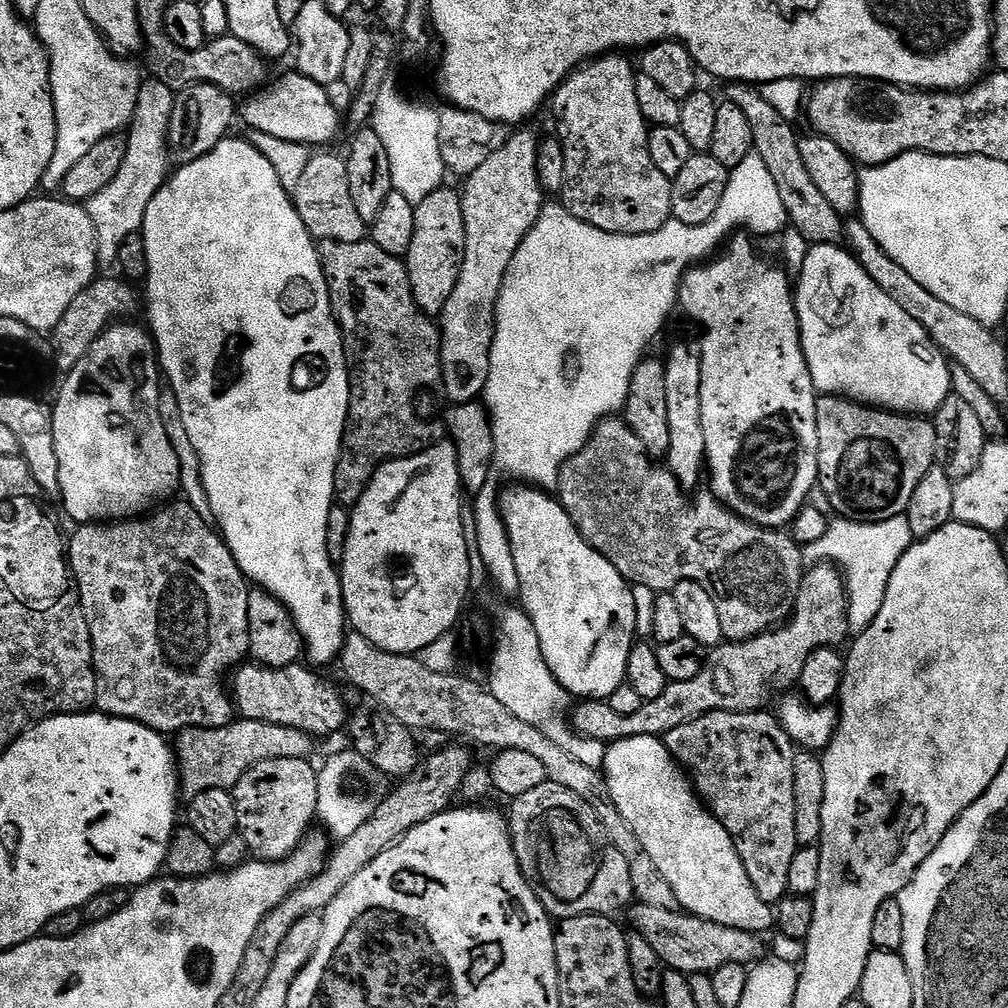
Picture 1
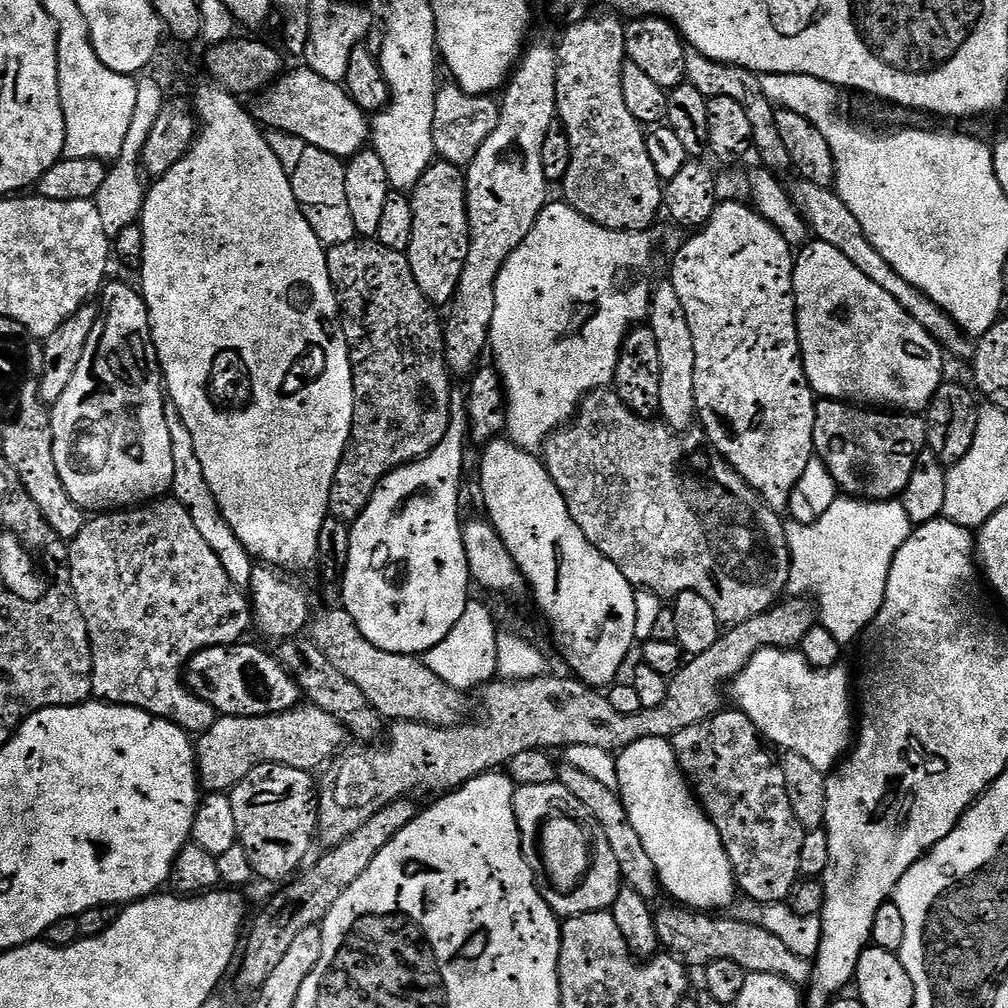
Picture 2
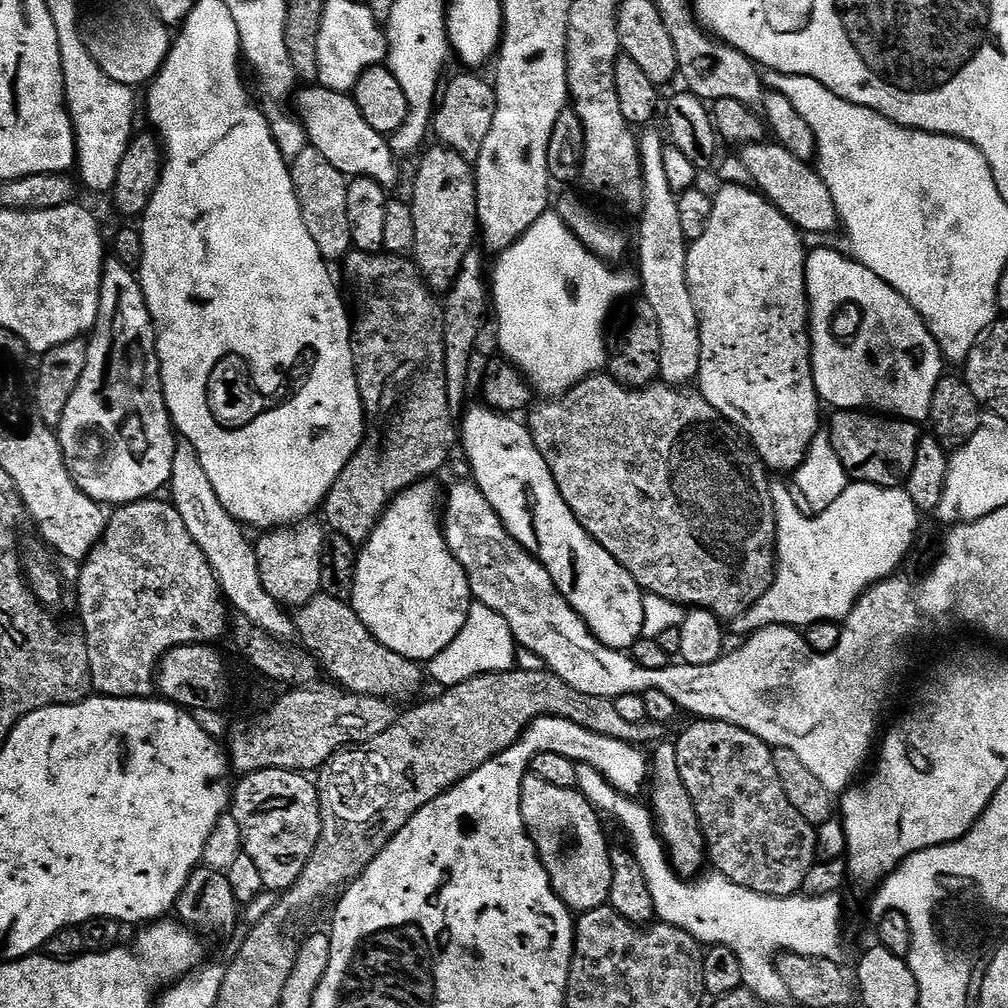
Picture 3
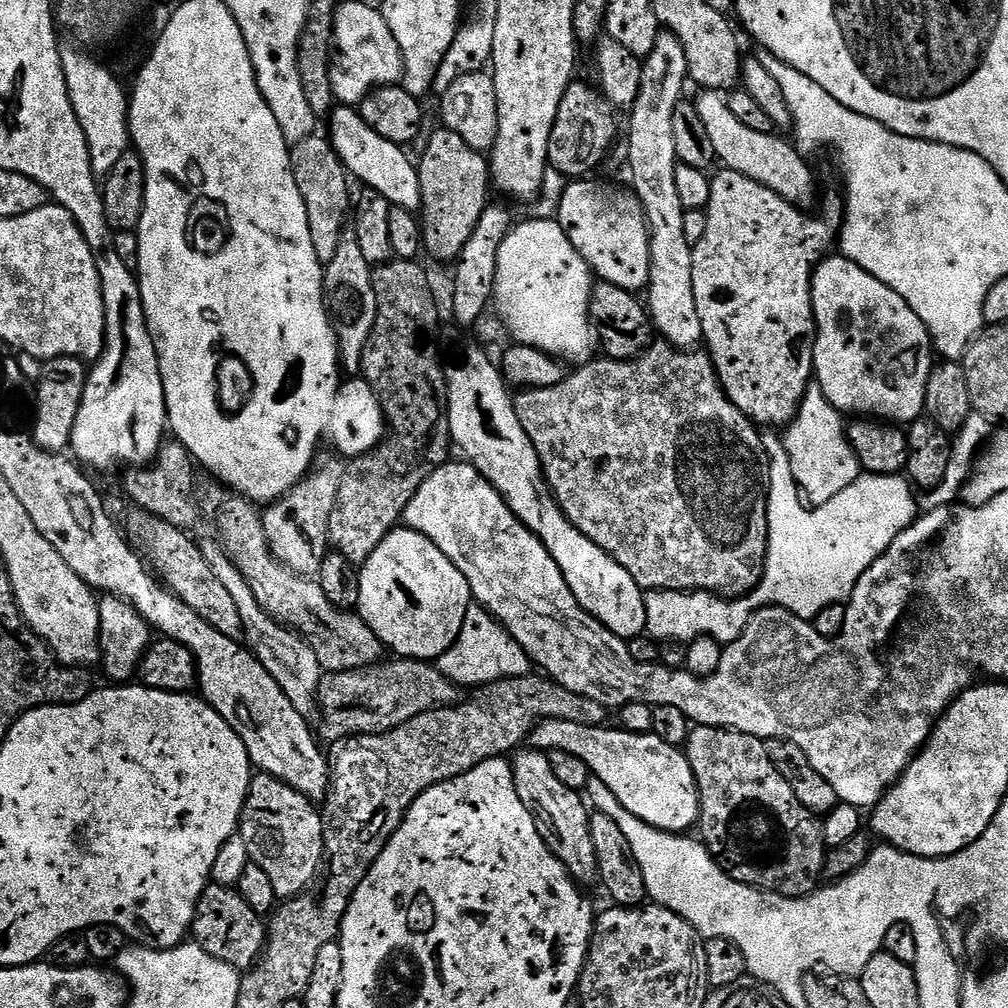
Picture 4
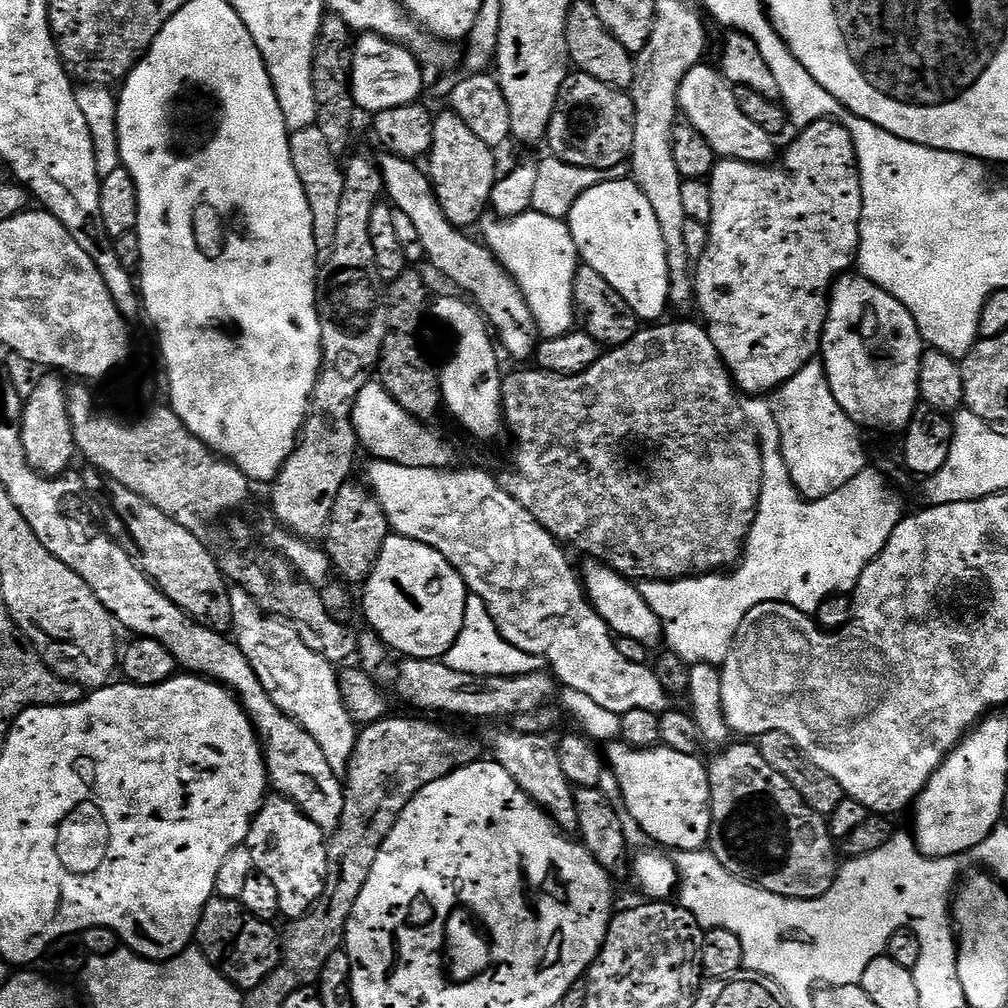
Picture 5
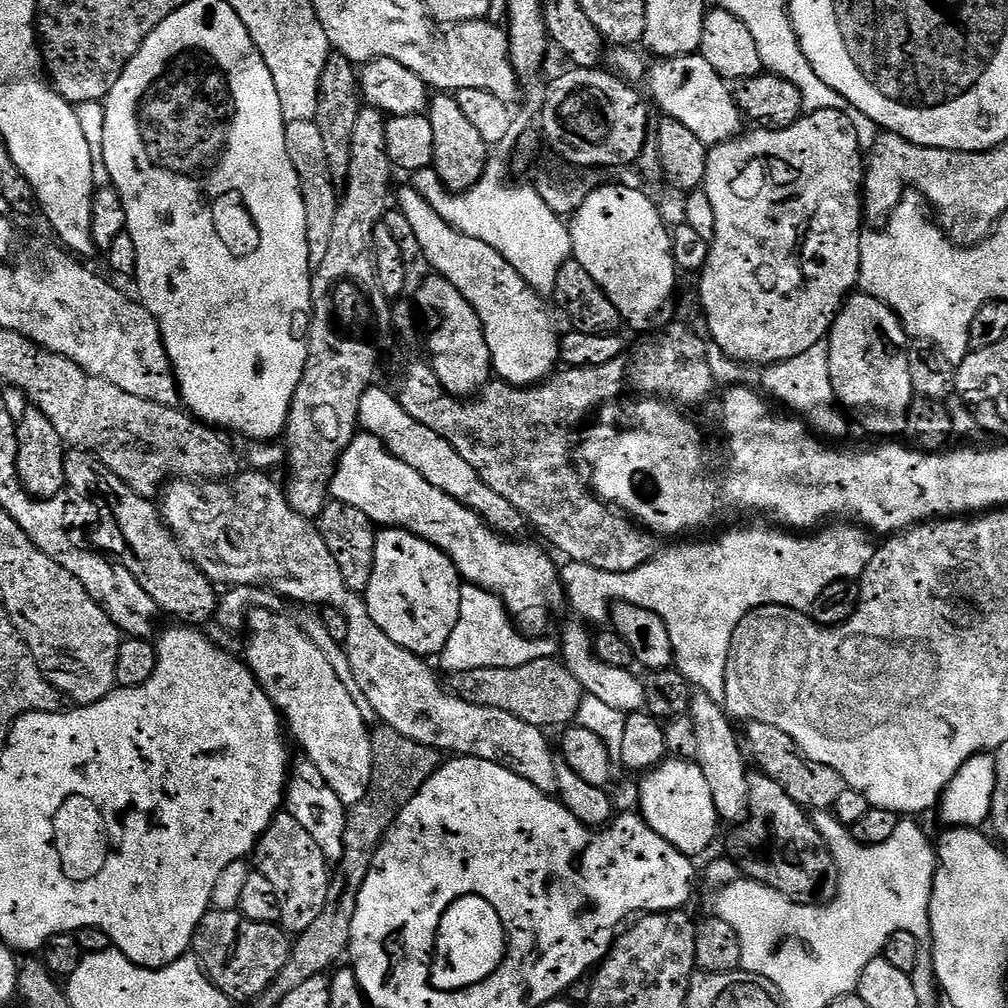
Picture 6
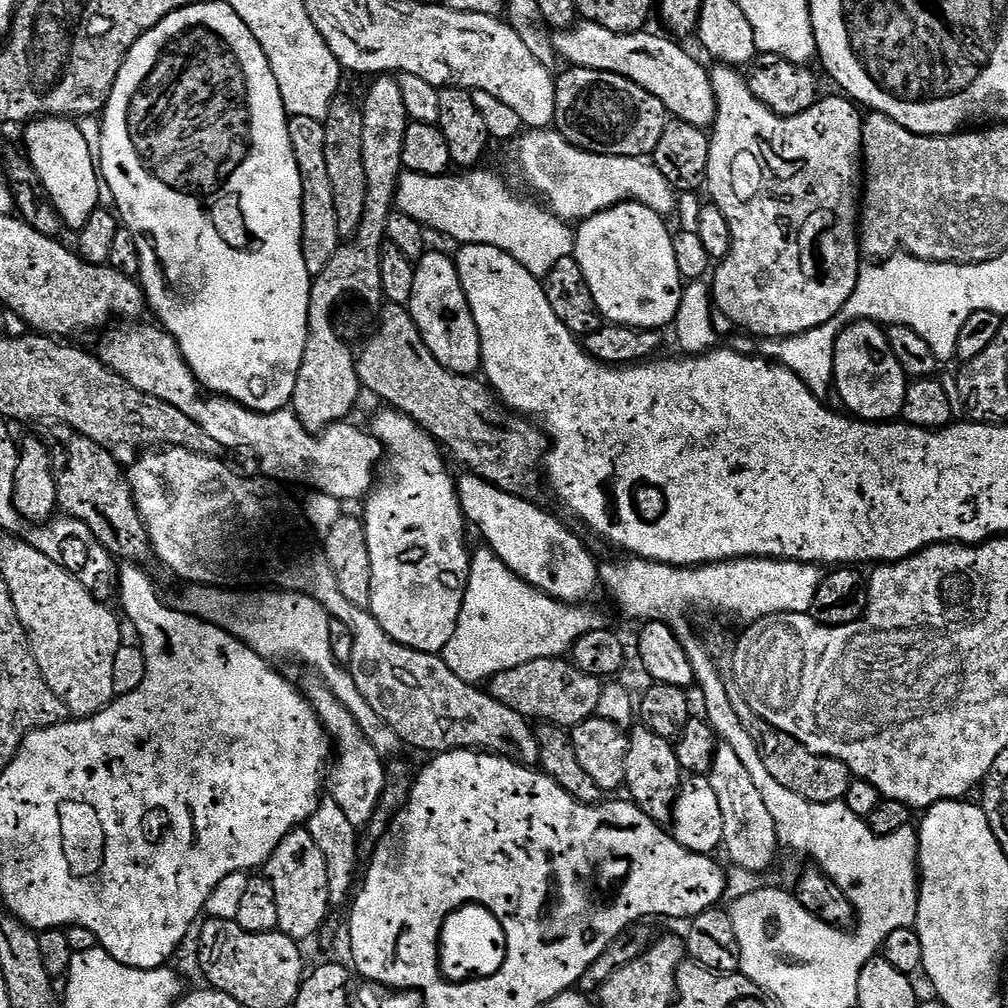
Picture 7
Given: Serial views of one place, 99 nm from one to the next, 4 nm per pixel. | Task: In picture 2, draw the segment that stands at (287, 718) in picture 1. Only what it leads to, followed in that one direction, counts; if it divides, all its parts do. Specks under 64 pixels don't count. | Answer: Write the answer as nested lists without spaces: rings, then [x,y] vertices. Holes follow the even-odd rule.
[[[237,642],[234,644],[220,644],[217,648],[204,648],[196,653],[191,660],[188,661],[186,669],[186,683],[188,688],[202,701],[210,706],[214,706],[214,710],[220,716],[269,716],[270,714],[282,714],[286,710],[297,707],[301,703],[302,693],[300,687],[296,684],[296,679],[280,665],[279,659],[275,655],[272,656],[268,652],[263,652],[260,648],[255,648],[249,642]]]

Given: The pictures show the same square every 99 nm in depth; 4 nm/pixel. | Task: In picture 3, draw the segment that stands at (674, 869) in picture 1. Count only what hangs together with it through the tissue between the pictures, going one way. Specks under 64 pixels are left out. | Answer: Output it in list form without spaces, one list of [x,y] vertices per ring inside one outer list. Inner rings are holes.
[[[657,743],[654,751],[650,756],[650,770],[653,778],[651,788],[654,784],[652,788],[653,805],[651,804],[651,807],[654,809],[654,819],[658,825],[658,831],[665,845],[667,845],[673,868],[681,876],[692,878],[701,871],[699,868],[706,864],[704,831],[700,828],[698,814],[694,810],[690,794],[682,782],[682,774],[678,774],[678,758],[676,757],[675,743]]]

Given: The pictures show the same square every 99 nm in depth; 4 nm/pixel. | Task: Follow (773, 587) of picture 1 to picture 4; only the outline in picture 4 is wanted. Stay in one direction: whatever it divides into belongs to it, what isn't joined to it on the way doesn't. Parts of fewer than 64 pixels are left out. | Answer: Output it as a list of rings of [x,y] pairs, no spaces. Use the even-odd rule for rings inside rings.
[[[660,338],[632,360],[599,359],[581,363],[577,367],[580,369],[569,371],[558,386],[526,388],[515,393],[518,422],[522,422],[522,430],[526,430],[530,442],[534,442],[552,497],[571,524],[586,534],[594,546],[606,550],[640,588],[653,592],[713,592],[725,598],[748,595],[759,585],[767,558],[768,456],[763,449],[761,433],[724,395],[707,351],[675,348]]]

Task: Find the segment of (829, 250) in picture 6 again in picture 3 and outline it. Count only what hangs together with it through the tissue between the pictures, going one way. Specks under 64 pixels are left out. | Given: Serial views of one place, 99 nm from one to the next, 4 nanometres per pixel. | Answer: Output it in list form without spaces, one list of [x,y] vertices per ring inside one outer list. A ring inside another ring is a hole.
[[[728,184],[725,188],[714,192],[710,223],[702,233],[702,238],[689,243],[688,257],[686,258],[686,278],[690,286],[690,298],[694,298],[694,306],[698,310],[700,337],[702,338],[698,391],[701,396],[706,398],[706,402],[710,402],[710,406],[714,406],[714,410],[718,410],[718,414],[723,420],[730,421],[732,427],[751,444],[752,450],[759,454],[764,467],[773,473],[795,473],[807,457],[811,443],[814,442],[817,433],[822,428],[822,420],[820,424],[822,401],[816,392],[816,383],[812,377],[812,337],[808,323],[808,287],[804,273],[806,247],[804,248],[803,239],[805,240],[805,237],[800,229],[794,227],[786,218],[786,214],[779,212],[755,187],[743,188],[740,184]]]

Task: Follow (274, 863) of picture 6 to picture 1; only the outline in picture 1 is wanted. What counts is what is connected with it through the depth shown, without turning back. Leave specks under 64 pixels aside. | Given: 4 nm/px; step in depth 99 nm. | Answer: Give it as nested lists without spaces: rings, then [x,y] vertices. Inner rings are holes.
[[[274,758],[264,760],[254,767],[236,783],[231,789],[233,798],[236,800],[236,823],[238,835],[246,838],[246,846],[249,853],[257,860],[271,862],[284,860],[290,853],[295,852],[304,842],[317,819],[316,807],[318,806],[318,778],[317,769],[308,765],[307,759],[298,758]]]

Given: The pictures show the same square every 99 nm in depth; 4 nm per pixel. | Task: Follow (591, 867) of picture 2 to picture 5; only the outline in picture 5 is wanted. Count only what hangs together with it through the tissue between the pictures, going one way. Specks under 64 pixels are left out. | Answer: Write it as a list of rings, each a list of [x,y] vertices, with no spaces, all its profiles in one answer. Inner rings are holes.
[[[509,730],[496,740],[491,755],[496,763],[518,782],[518,786],[537,806],[544,810],[557,825],[564,830],[575,829],[576,826],[576,798],[572,784],[562,774],[562,766],[558,763],[556,745],[549,737],[535,732],[518,732]]]

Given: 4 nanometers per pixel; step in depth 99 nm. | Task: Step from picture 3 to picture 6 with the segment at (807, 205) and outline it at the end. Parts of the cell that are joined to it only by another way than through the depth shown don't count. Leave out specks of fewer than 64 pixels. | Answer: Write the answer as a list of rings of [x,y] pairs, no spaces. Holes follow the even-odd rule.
[[[693,54],[660,58],[654,63],[648,74],[648,86],[655,102],[669,119],[689,127],[709,148],[741,135],[744,119],[740,108],[732,96],[731,87],[710,62],[699,54]]]

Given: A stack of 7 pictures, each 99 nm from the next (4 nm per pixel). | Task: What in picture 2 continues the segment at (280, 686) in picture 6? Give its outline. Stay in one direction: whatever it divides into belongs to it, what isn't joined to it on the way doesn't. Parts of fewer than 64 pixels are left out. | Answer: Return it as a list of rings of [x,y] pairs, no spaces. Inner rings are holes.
[[[171,402],[165,403],[166,427],[170,430],[170,450],[174,450],[174,482],[172,483],[171,495],[175,503],[181,504],[190,514],[194,521],[194,526],[206,538],[210,550],[218,554],[218,562],[222,562],[226,574],[236,583],[237,588],[247,589],[252,570],[254,567],[254,558],[248,553],[248,548],[242,546],[242,542],[230,530],[214,494],[210,490],[210,482],[206,482],[206,474],[202,474],[202,462],[198,462],[198,450],[194,450],[194,437],[190,430],[186,430],[186,422],[178,414],[178,410]]]

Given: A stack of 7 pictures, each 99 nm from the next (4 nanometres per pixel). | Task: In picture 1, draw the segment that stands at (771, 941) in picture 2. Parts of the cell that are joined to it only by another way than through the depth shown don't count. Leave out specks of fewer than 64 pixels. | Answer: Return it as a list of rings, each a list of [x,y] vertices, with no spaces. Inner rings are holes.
[[[636,902],[627,909],[626,915],[632,923],[631,931],[642,934],[642,938],[646,938],[646,942],[650,942],[650,947],[658,954],[665,969],[674,972],[711,974],[727,964],[758,964],[766,956],[766,940],[764,944],[763,935],[722,926],[683,910],[662,910],[658,906]]]

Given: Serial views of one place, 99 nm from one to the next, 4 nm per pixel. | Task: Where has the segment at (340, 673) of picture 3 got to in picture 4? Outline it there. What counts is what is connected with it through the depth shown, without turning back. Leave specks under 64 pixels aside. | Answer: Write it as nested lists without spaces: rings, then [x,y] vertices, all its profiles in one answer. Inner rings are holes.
[[[179,442],[165,443],[151,464],[125,471],[128,473],[124,476],[124,492],[136,503],[133,505],[139,511],[162,518],[175,528],[192,530],[199,522],[200,515],[216,524],[216,532],[220,535],[219,547],[223,548],[234,566],[238,566],[246,586],[250,586],[254,592],[260,609],[277,624],[284,625],[305,640],[310,650],[314,650],[314,658],[318,658],[324,672],[353,672],[381,663],[380,640],[360,615],[334,606],[323,594],[316,578],[299,576],[274,558],[266,542],[261,509],[237,492],[220,486],[207,492],[192,484],[192,468],[192,455]]]

